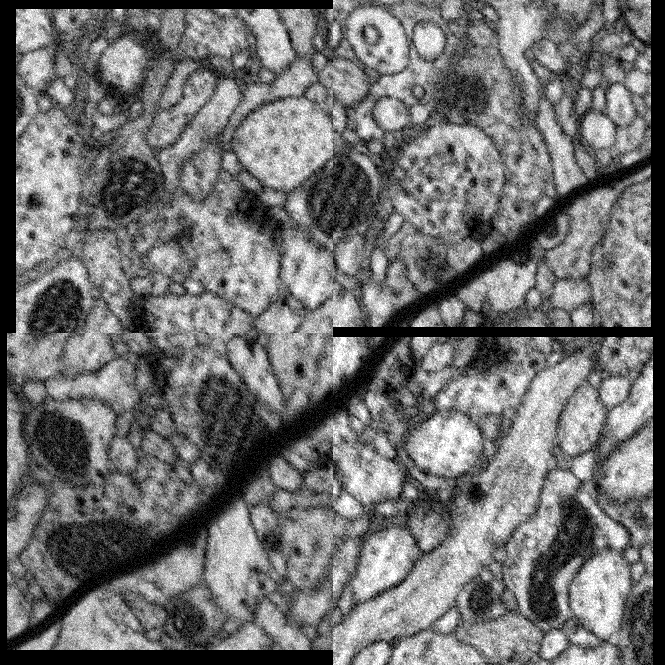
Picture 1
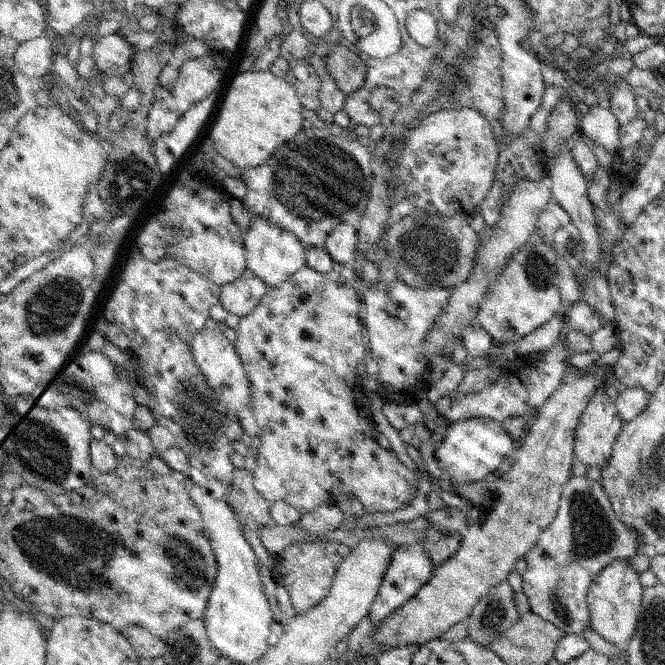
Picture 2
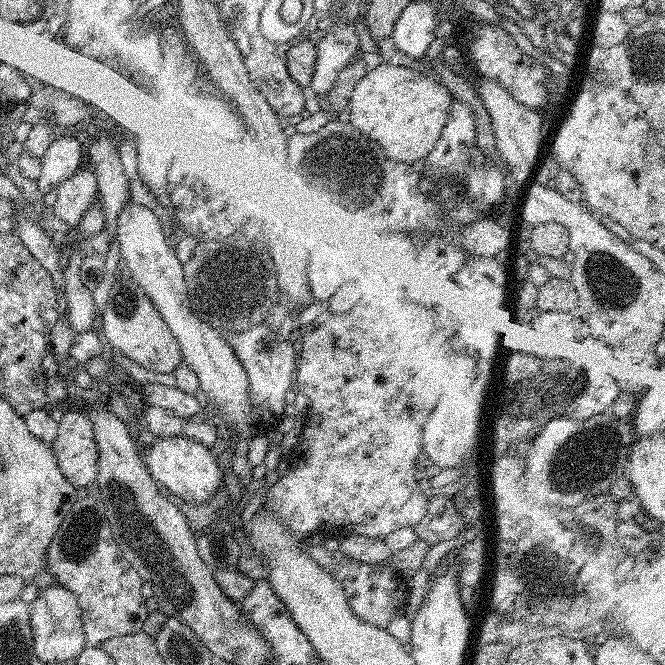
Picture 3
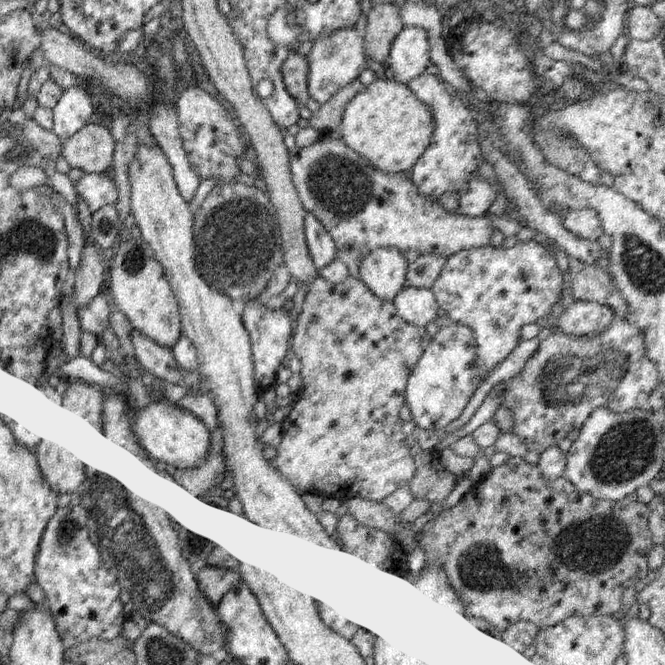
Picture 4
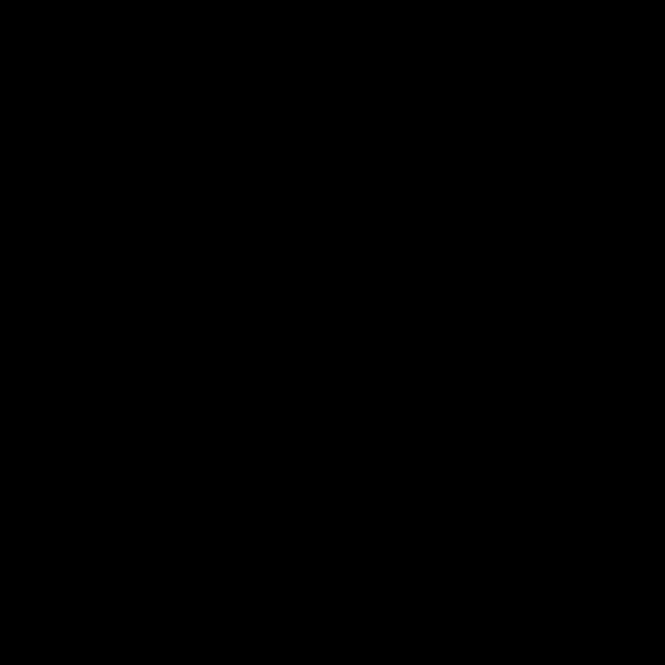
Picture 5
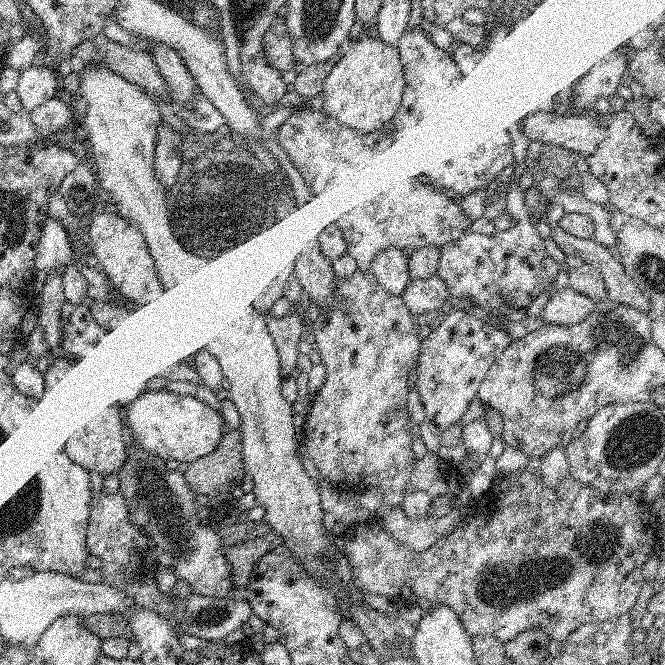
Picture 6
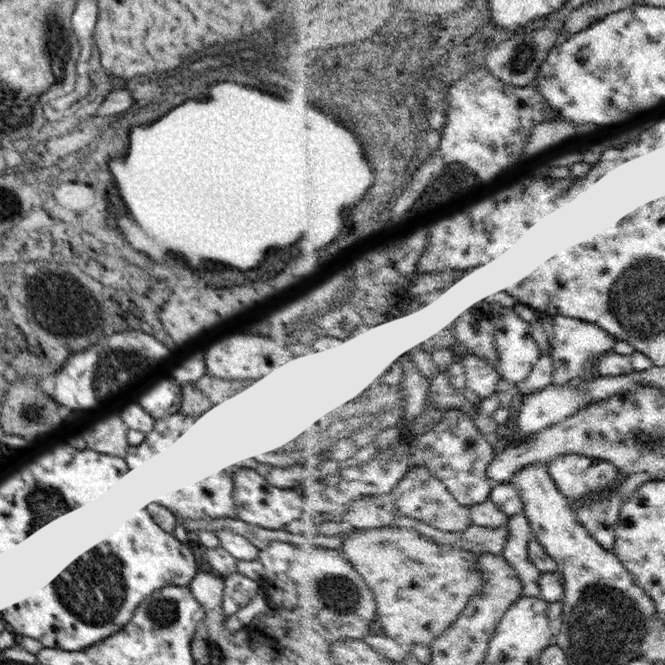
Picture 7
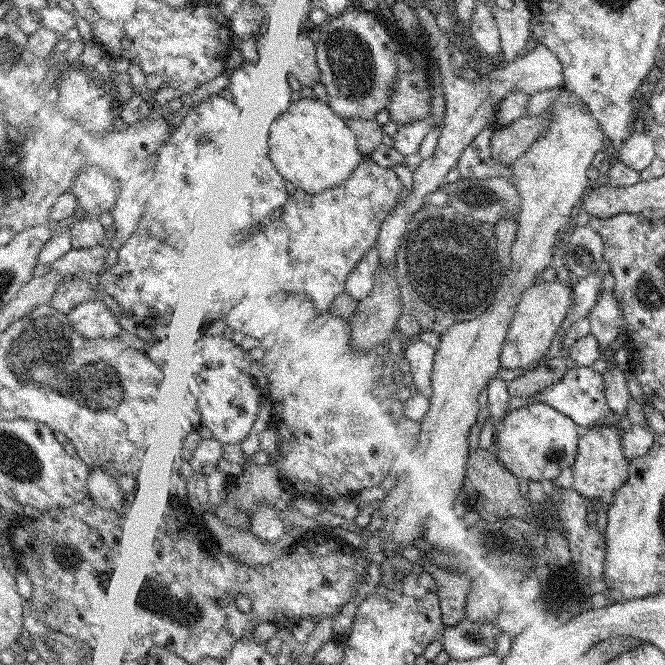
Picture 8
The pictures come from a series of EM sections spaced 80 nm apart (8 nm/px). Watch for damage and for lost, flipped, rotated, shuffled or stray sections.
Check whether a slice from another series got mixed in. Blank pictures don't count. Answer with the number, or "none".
7

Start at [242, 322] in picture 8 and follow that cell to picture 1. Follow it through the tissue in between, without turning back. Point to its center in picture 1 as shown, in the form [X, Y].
[282, 320]

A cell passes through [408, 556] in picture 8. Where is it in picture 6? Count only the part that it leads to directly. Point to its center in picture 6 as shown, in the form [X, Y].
[243, 557]

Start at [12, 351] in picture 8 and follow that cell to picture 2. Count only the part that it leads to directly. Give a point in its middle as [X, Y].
[92, 387]

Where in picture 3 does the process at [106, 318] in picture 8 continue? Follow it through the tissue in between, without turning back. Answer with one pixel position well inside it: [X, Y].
[562, 329]

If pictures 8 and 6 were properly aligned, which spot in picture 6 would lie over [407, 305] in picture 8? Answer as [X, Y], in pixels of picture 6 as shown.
[291, 278]

